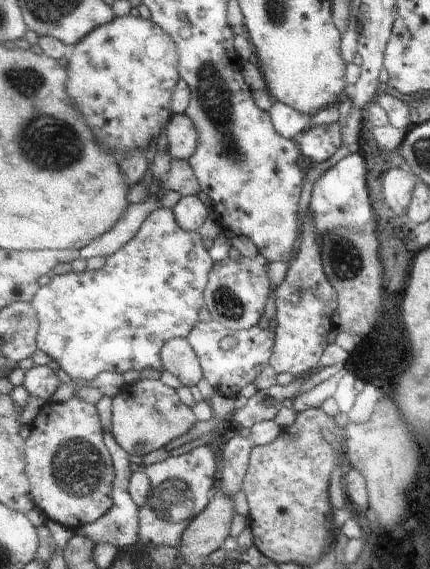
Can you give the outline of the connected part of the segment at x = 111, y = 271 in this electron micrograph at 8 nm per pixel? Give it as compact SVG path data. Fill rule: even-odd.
M161 207L156 209L147 217L147 221L143 223L141 231L137 233L131 241L128 241L117 253L113 253L106 258L105 267L99 271L70 271L51 279L46 286L41 286L38 294L32 301L33 309L37 311L39 317L39 335L37 335L36 344L39 350L50 355L54 361L66 372L72 379L93 381L97 375L103 372L123 373L131 369L142 370L147 368L161 369L164 367L162 362L162 349L171 339L185 339L189 337L194 327L198 325L199 313L201 309L206 307L206 289L210 286L211 271L214 270L216 261L211 255L210 249L206 249L203 245L203 237L199 232L185 231L179 225L178 219L175 217L174 208Z

